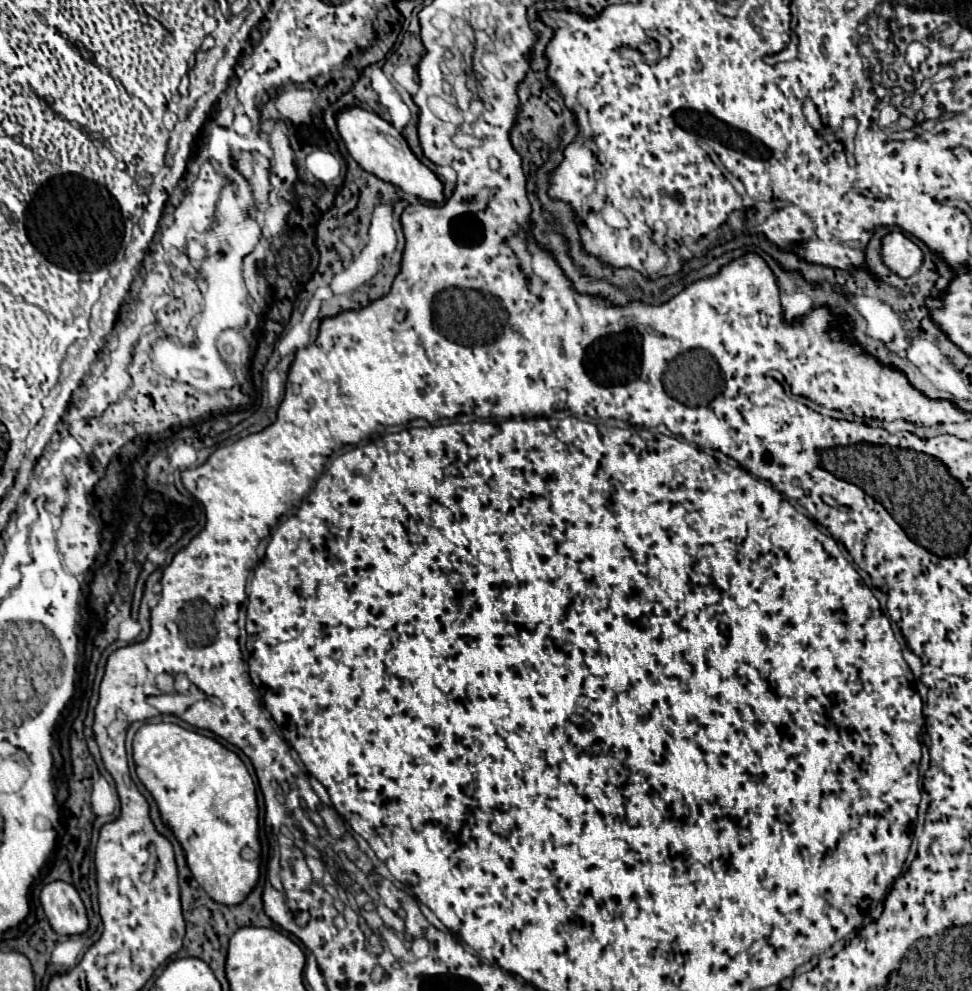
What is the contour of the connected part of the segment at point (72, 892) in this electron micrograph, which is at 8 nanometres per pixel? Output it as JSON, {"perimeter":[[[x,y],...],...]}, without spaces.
{"perimeter":[[[50,882],[40,894],[42,908],[54,932],[62,936],[84,934],[88,930],[86,908],[80,900],[78,890],[66,882]]]}

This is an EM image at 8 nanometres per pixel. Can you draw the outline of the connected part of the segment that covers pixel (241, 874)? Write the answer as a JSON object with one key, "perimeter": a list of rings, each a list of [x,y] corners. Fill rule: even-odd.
{"perimeter":[[[144,724],[134,736],[134,762],[136,774],[142,784],[150,790],[158,802],[162,820],[172,828],[178,842],[182,844],[196,882],[204,892],[220,904],[236,906],[240,904],[256,886],[260,878],[260,858],[246,860],[244,850],[250,848],[260,854],[260,826],[258,826],[258,800],[256,786],[240,760],[240,756],[220,744],[216,738],[186,730],[178,724]]]}

